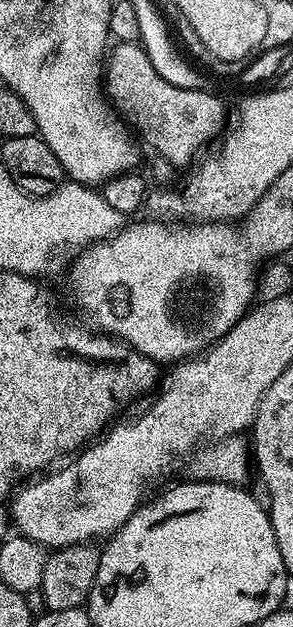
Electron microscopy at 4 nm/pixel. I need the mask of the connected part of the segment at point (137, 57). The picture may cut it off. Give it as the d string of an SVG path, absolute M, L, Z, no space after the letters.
M140 42L114 43L104 63L104 90L115 111L137 134L142 134L141 142L155 147L164 158L182 167L214 134L226 119L226 107L210 92L210 89L178 88L156 73L152 61L145 53Z

